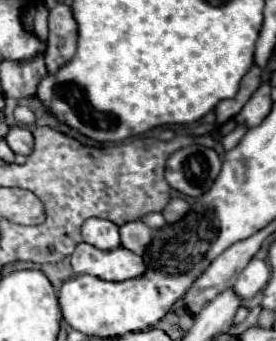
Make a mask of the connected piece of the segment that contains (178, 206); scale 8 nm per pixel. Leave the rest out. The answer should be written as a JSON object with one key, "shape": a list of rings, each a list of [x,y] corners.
{"shape":[[[171,198],[169,204],[165,206],[165,212],[161,212],[161,214],[171,224],[171,222],[179,220],[183,214],[187,214],[187,210],[189,210],[189,204],[183,198]]]}

